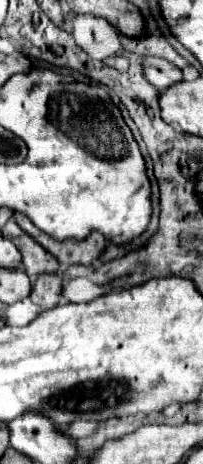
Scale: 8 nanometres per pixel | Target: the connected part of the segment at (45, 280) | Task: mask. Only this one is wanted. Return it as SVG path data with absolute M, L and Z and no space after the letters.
M38 274L36 284L32 286L30 298L34 304L42 306L42 310L54 308L54 306L58 306L60 286L62 286L62 280L58 274Z

